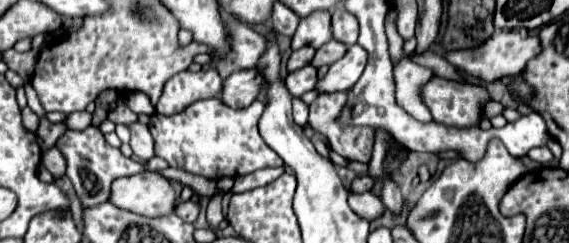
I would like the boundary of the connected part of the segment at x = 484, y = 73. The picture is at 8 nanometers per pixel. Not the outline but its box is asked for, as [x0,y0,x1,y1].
[447,30,541,82]

